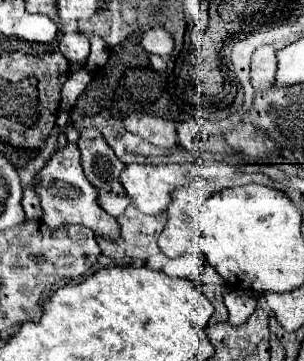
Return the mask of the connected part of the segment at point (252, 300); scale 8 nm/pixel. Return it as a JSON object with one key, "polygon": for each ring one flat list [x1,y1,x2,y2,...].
{"polygon":[[230,290,224,294,224,304,228,308,228,324,240,326,244,324,252,312,256,310,258,296,250,290]]}

